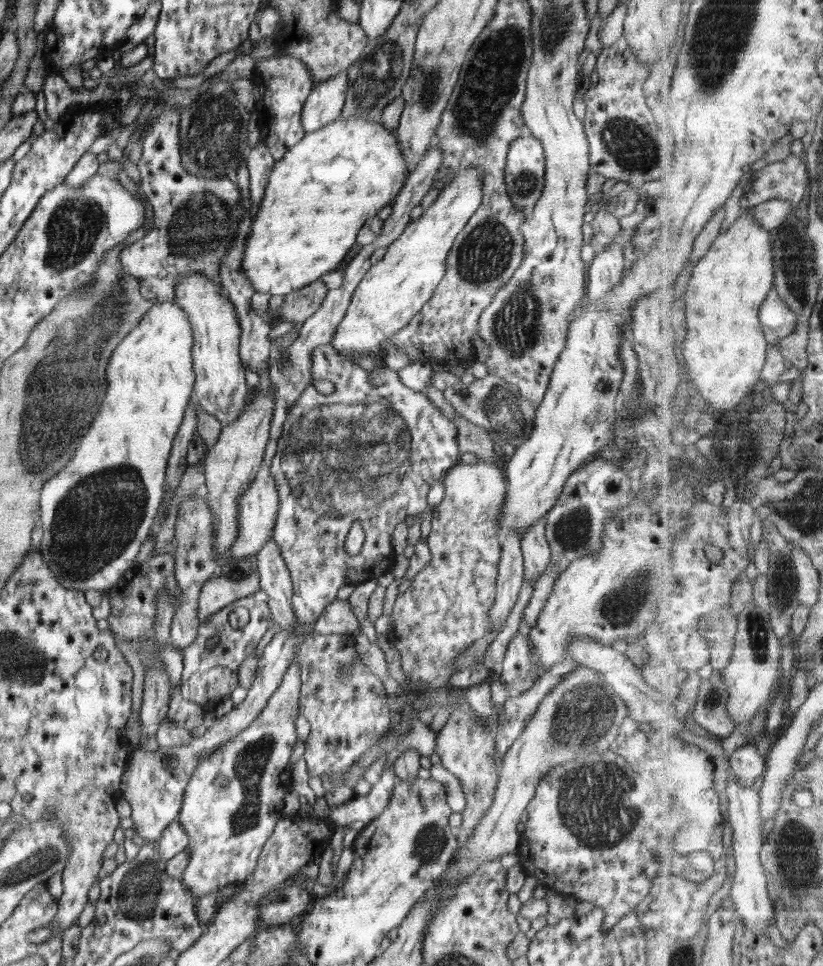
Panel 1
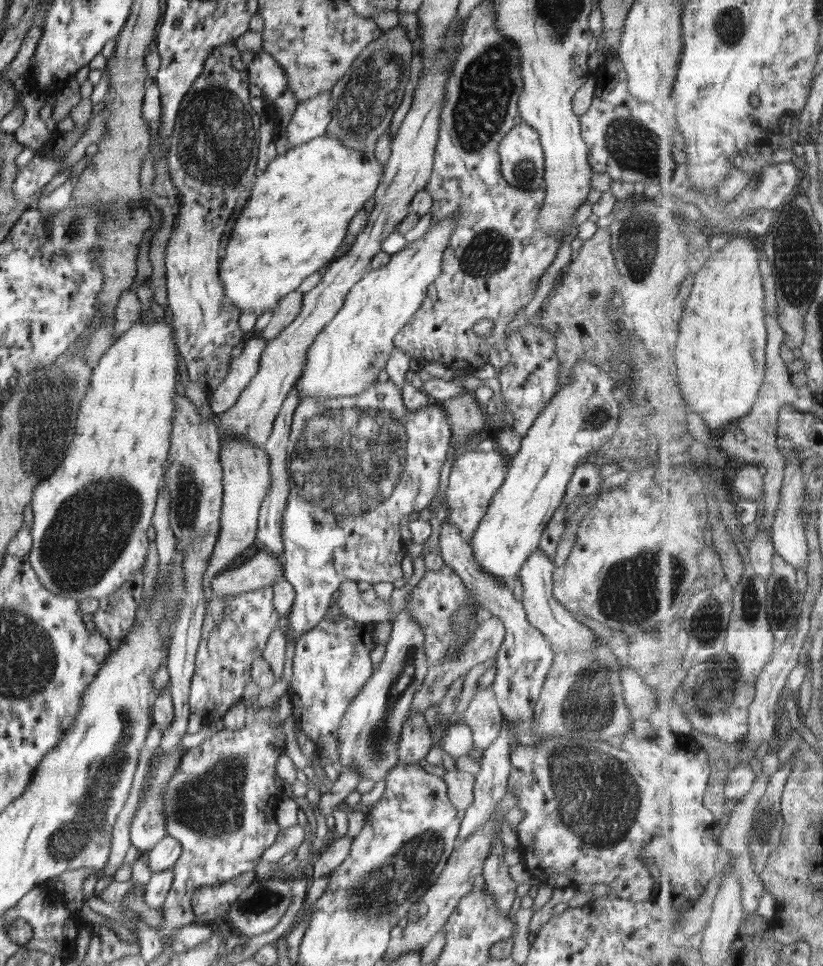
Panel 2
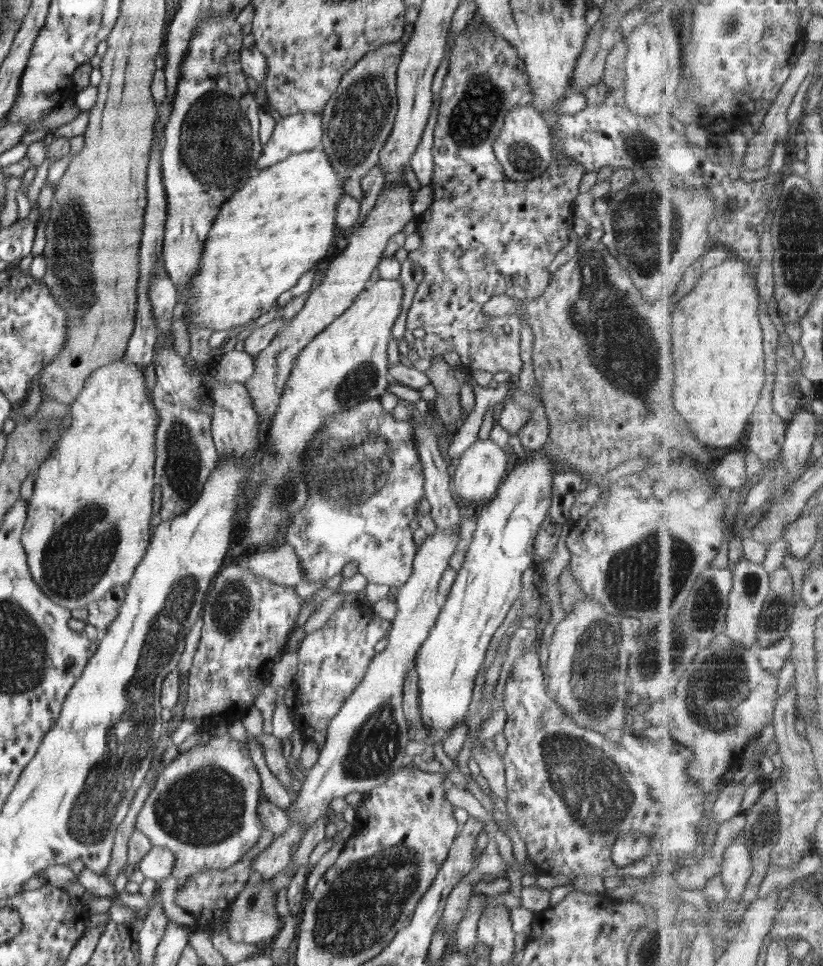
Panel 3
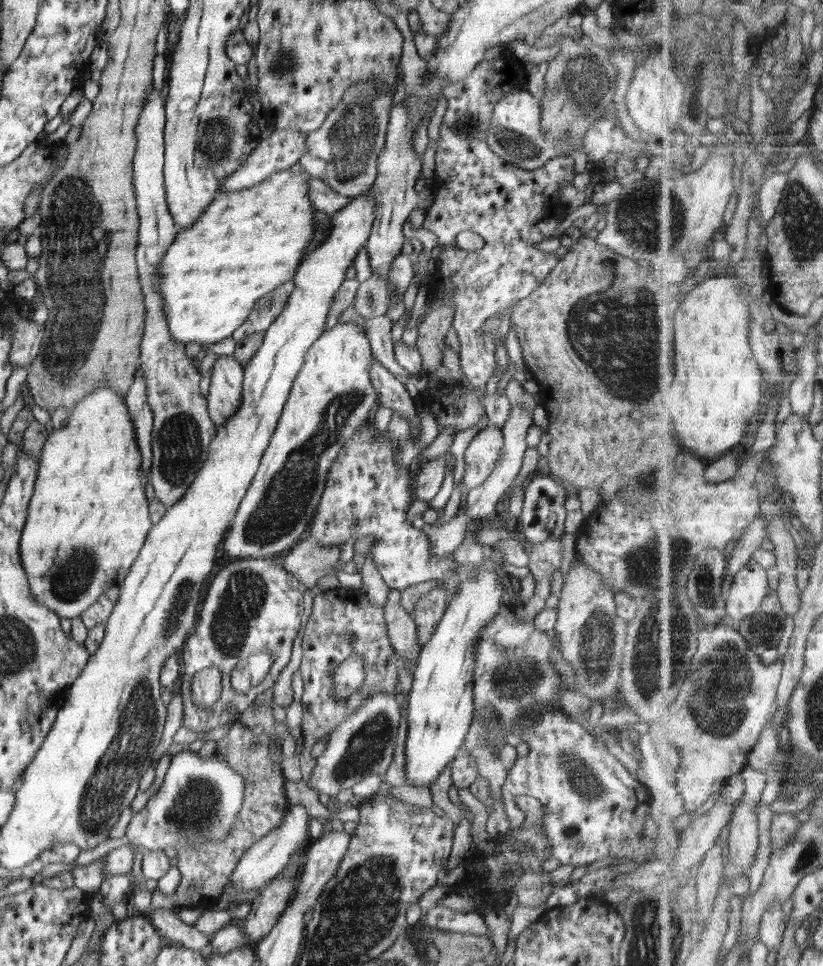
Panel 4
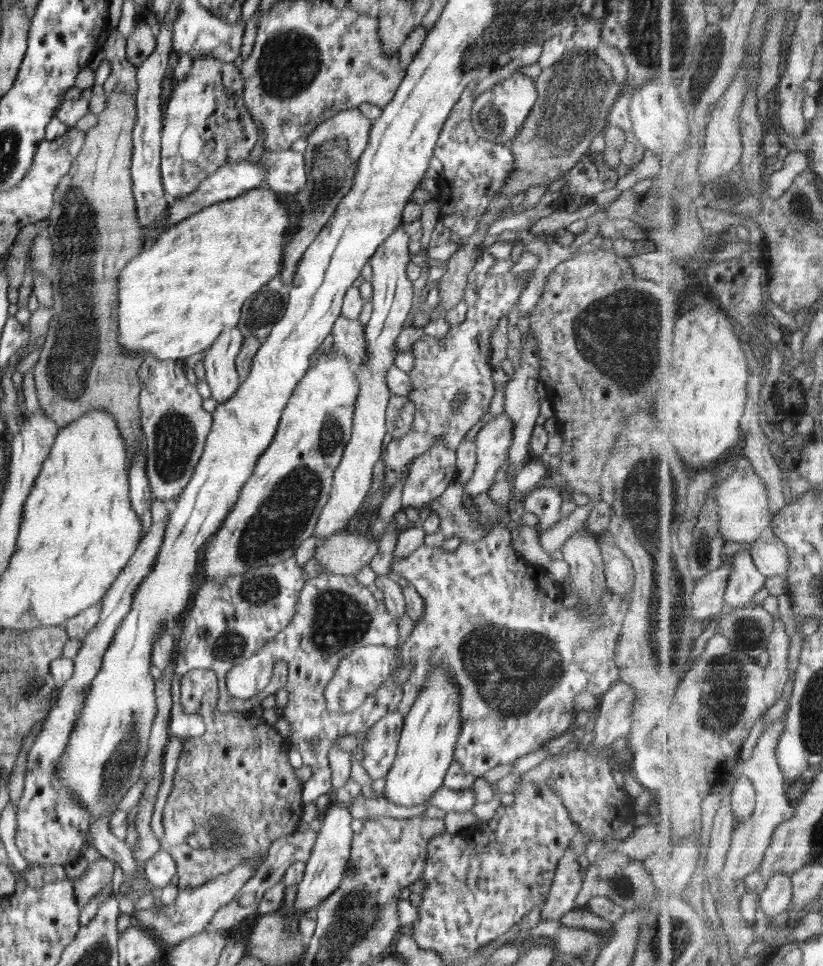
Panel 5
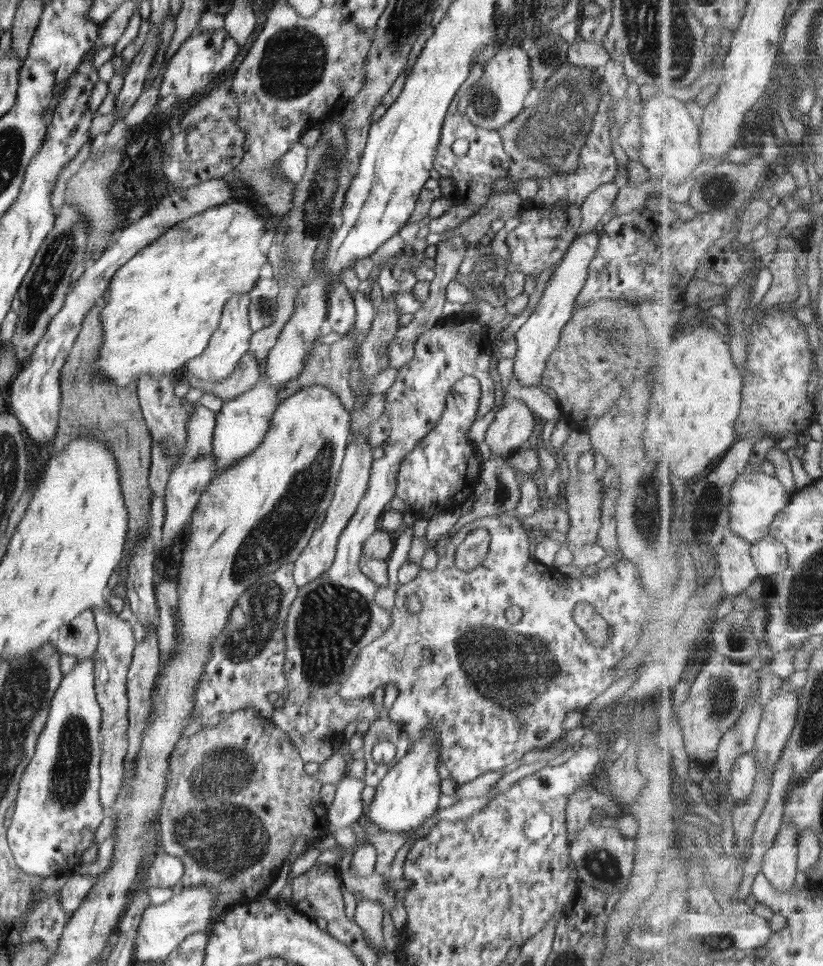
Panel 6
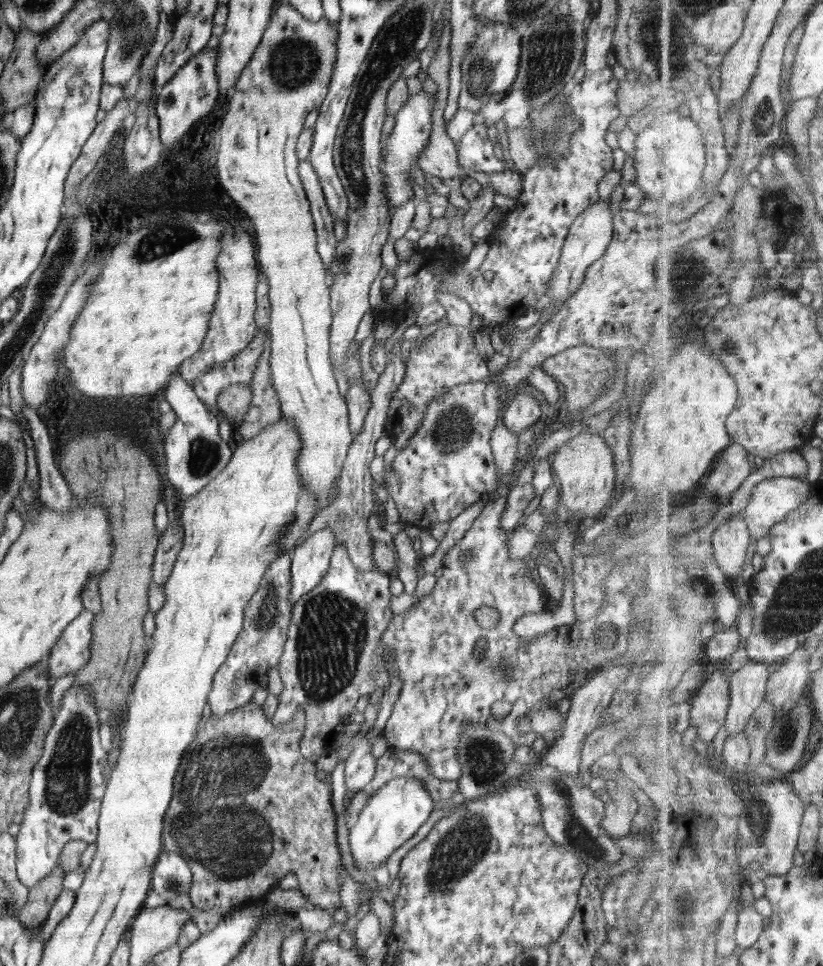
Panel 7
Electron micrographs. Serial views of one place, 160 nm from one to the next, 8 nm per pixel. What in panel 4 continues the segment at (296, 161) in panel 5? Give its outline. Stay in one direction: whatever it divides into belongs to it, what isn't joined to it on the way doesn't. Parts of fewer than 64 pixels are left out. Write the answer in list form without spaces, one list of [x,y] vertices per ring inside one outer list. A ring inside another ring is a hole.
[[[300,163],[293,164],[290,169],[294,169],[297,173],[304,173],[307,176],[310,200],[316,206],[315,208],[327,214],[328,217],[332,218],[332,215],[336,215],[341,208],[344,208],[353,199],[353,197],[344,196],[338,191],[332,192],[324,181],[312,177]]]

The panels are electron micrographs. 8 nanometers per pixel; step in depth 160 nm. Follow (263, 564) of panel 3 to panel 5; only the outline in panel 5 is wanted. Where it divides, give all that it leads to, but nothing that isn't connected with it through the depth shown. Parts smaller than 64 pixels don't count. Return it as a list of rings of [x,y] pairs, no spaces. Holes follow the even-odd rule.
[[[350,531],[336,533],[316,543],[314,557],[324,572],[330,574],[355,575],[370,564],[379,550],[378,540]]]

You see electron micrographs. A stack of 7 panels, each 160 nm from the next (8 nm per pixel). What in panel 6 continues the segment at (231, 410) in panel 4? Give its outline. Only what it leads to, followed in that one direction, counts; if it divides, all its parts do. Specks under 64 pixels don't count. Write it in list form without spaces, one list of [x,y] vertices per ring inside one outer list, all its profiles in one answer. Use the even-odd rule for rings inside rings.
[[[249,293],[235,294],[225,304],[216,332],[209,338],[208,346],[199,355],[185,364],[186,376],[208,380],[208,382],[223,382],[235,370],[242,356],[249,350],[251,336],[253,335],[251,325],[254,322],[253,313],[249,310]]]

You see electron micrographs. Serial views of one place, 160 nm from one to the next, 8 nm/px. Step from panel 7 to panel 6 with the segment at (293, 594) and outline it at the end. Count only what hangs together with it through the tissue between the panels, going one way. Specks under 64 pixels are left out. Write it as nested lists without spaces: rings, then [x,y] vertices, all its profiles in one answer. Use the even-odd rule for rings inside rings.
[[[364,432],[364,434],[356,435],[356,438],[347,444],[343,464],[338,474],[334,496],[325,512],[324,521],[320,528],[314,531],[306,548],[302,550],[300,557],[293,563],[293,577],[299,588],[306,586],[311,580],[329,571],[333,564],[335,553],[337,552],[337,544],[341,532],[345,526],[348,526],[350,518],[356,512],[360,500],[362,500],[368,489],[373,464],[373,452],[370,450],[370,444],[368,444],[368,438],[366,438],[368,434],[369,432]]]

